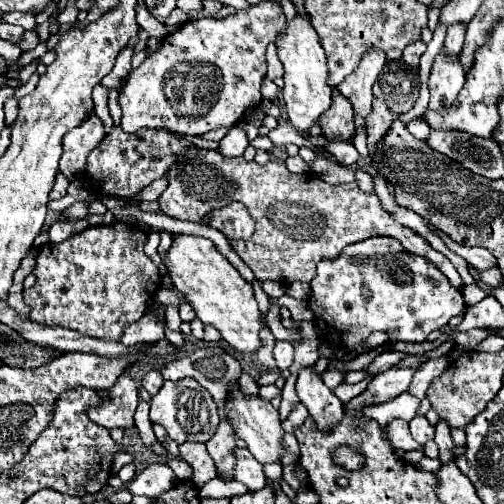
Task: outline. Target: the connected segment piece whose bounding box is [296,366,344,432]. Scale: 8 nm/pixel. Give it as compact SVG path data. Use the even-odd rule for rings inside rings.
M304 366L298 372L296 392L300 396L300 402L308 408L310 416L316 420L322 432L328 432L334 424L342 420L344 404L324 384L320 372L316 372L314 366Z

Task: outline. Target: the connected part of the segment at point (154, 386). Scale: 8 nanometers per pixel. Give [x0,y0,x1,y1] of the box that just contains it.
[142,370,164,396]

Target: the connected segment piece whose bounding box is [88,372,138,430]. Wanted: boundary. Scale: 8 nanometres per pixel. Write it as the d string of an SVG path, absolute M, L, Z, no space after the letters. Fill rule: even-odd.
M124 372L118 382L108 390L110 400L102 400L98 408L90 408L88 416L106 428L132 428L138 404L138 390L134 380Z

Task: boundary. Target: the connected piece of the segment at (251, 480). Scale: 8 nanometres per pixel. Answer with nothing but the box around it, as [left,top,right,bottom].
[234,448,266,490]

